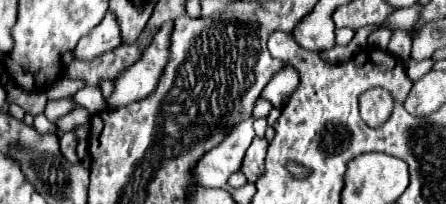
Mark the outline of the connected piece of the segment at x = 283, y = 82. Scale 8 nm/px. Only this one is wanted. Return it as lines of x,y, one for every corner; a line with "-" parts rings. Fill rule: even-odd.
284,67
282,71
278,71
270,83
264,87
262,97
268,99
274,107
282,107
290,95
296,91
296,87
300,85
300,75
294,67

